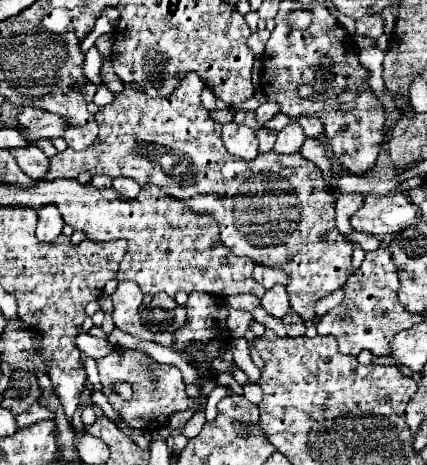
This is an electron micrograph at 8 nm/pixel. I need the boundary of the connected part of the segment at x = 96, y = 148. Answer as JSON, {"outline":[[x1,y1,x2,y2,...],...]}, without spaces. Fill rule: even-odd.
{"outline":[[188,73,188,75,180,81,176,93,174,93,170,99,150,99,150,97,146,97,144,93,140,93,134,85,126,85,124,91,114,99,114,105,112,105,112,107,102,107,102,115,98,115,98,119,102,119,102,123,100,123,100,133,98,133,96,141,94,141,88,149,82,149,82,151,74,151,74,149,68,147,66,151,56,153,56,155,50,159,50,171,48,171,46,179,48,179,48,181,60,179,60,177,72,177,72,179,76,179,76,177,78,177,80,173,84,173,84,171,88,171,88,173,92,173,92,175,94,175,94,173,104,173,104,175,110,175,110,177,122,177,122,175,126,175,126,177,136,179,140,185,146,185,146,183,158,185,164,193,168,193,168,197,176,197,176,199,188,201,188,207,190,207,194,213,212,215,212,217,214,217,214,221,216,221,218,227,220,227,222,243,228,245,228,249,230,249,234,255,240,255,240,257,246,255,246,257,252,259,254,263,262,263,262,265,266,265,266,267,282,269,282,271,290,277,290,283,286,285,286,293,288,293,288,297,290,297,290,309,296,311,304,321,312,321,312,319,316,317,316,309,314,309,314,307,316,307,316,301,320,301,322,297,326,297,326,295,330,295,332,291,340,289,340,287,346,283,346,279,350,277,352,243,350,243,342,233,338,233,338,229,336,229,336,225,334,225,334,221,336,221,336,215,334,215,334,203,336,203,336,199,332,197,330,187,328,187,328,183,324,181,324,175,322,175,322,171,318,169,318,165,312,163,312,161,308,161,308,159,304,159,300,153,278,155,278,153,272,153,272,151,270,151,270,153,258,153,258,157,256,157,254,161,228,159,228,151,226,151,226,147,224,147,224,143,222,143,222,137,220,137,222,125,216,123,216,121,210,117,210,113,204,111,202,105,200,105,200,93,202,93,202,89,204,89,204,83,200,81,200,77,198,77,196,73],[114,109,120,111,118,119,112,119,114,115,110,115]]}

